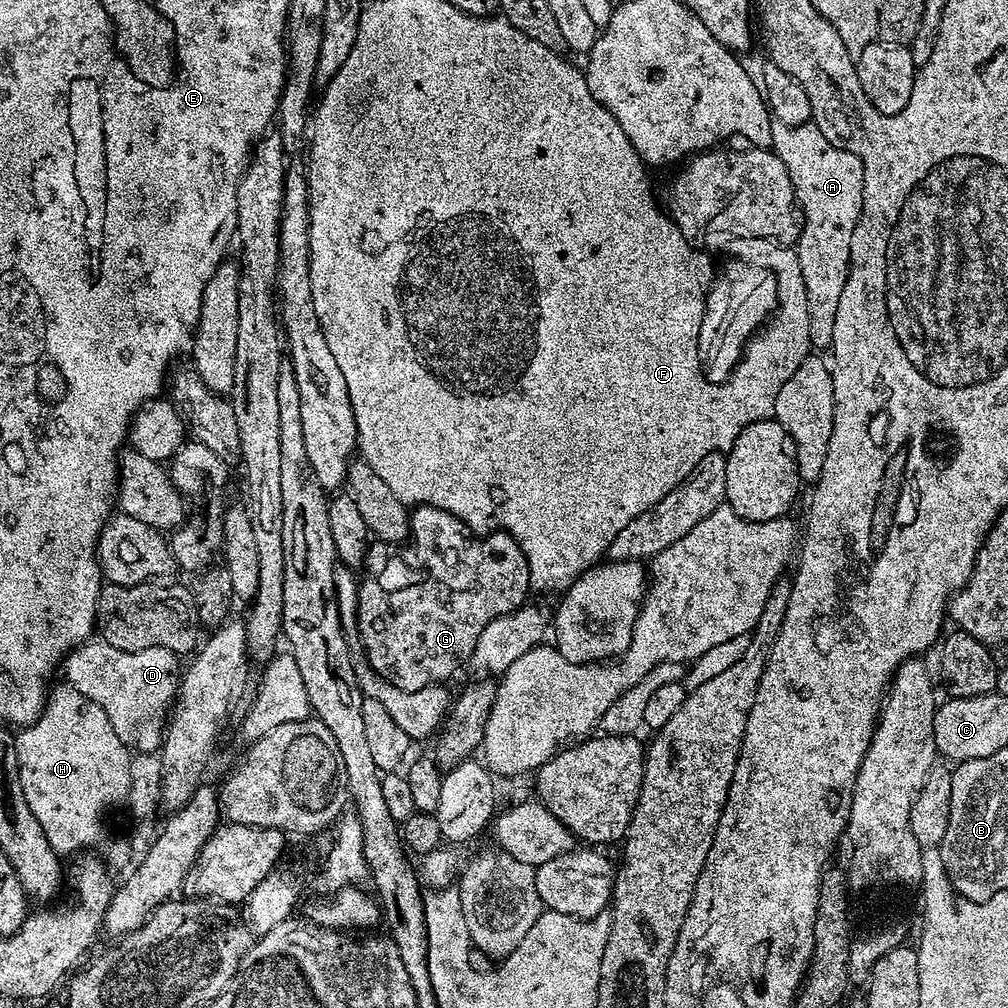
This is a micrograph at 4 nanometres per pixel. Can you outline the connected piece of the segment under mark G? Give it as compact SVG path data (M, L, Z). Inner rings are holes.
M421 504L419 506L413 507L410 512L410 539L403 546L393 547L391 550L389 545L383 542L376 542L369 547L368 555L364 557L364 563L362 568L362 573L364 572L364 581L360 584L360 636L364 639L364 652L368 655L368 664L373 668L374 671L377 672L378 675L384 679L383 683L385 685L391 686L398 691L402 692L417 692L418 690L422 690L423 688L430 688L433 686L443 685L444 680L448 680L452 675L455 674L456 671L460 668L460 663L462 665L469 659L472 651L475 648L475 644L478 642L479 635L482 634L482 630L485 630L486 626L489 626L492 619L498 619L498 617L506 614L510 614L515 611L521 605L525 603L526 597L524 595L527 592L530 592L530 585L528 582L528 574L527 569L528 563L526 562L526 558L524 557L524 551L518 546L518 542L515 538L512 537L508 532L490 532L487 533L483 538L479 535L471 532L463 522L461 522L458 518L454 518L454 514L450 514L446 510L442 510L441 508L435 508L434 506L430 506L429 504Z

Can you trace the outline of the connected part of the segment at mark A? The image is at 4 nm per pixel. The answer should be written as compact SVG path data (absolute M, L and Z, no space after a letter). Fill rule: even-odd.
M813 122L786 126L772 124L771 151L786 166L802 217L800 236L795 242L796 261L806 286L806 314L810 322L808 339L811 347L831 349L834 314L838 314L838 298L848 277L850 238L862 210L864 161L854 154L832 146Z

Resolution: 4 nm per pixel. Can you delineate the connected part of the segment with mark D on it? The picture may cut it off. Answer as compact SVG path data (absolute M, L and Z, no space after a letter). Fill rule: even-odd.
M90 640L65 659L65 681L100 706L114 732L129 748L155 753L163 743L164 725L178 693L179 657L165 647L124 651L101 640Z

